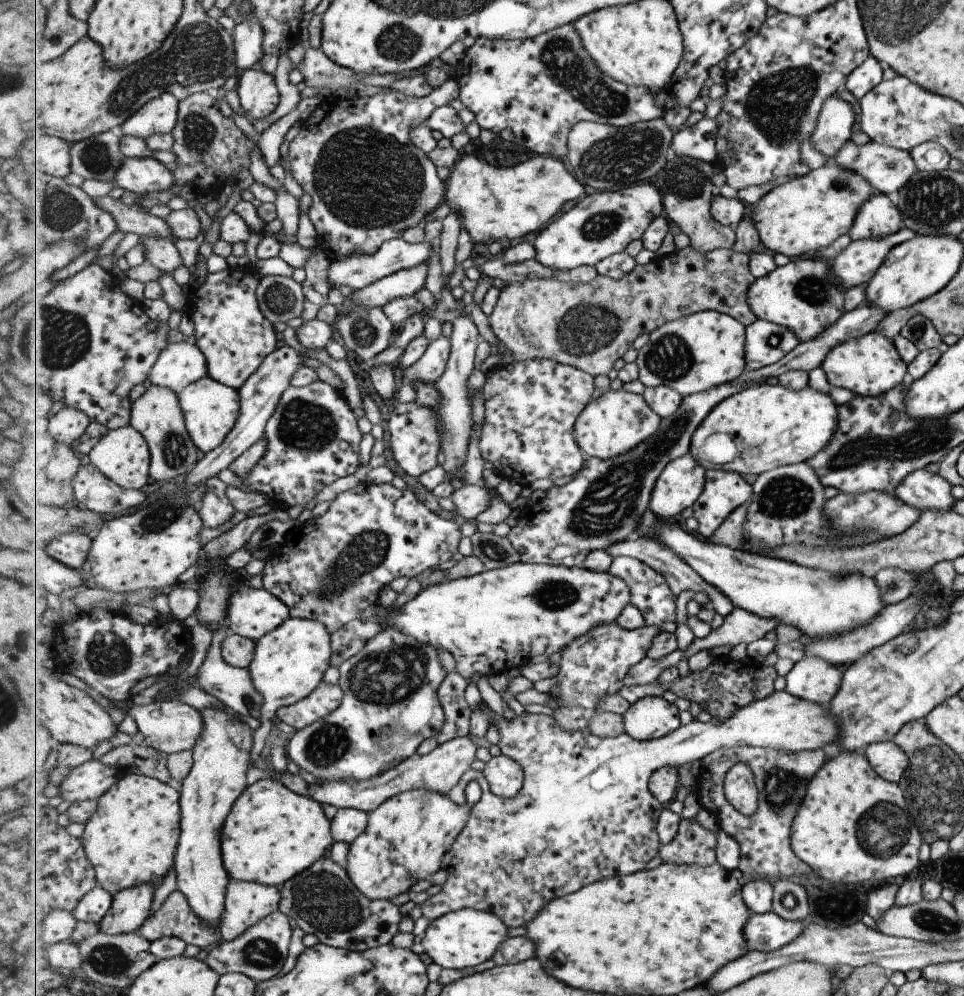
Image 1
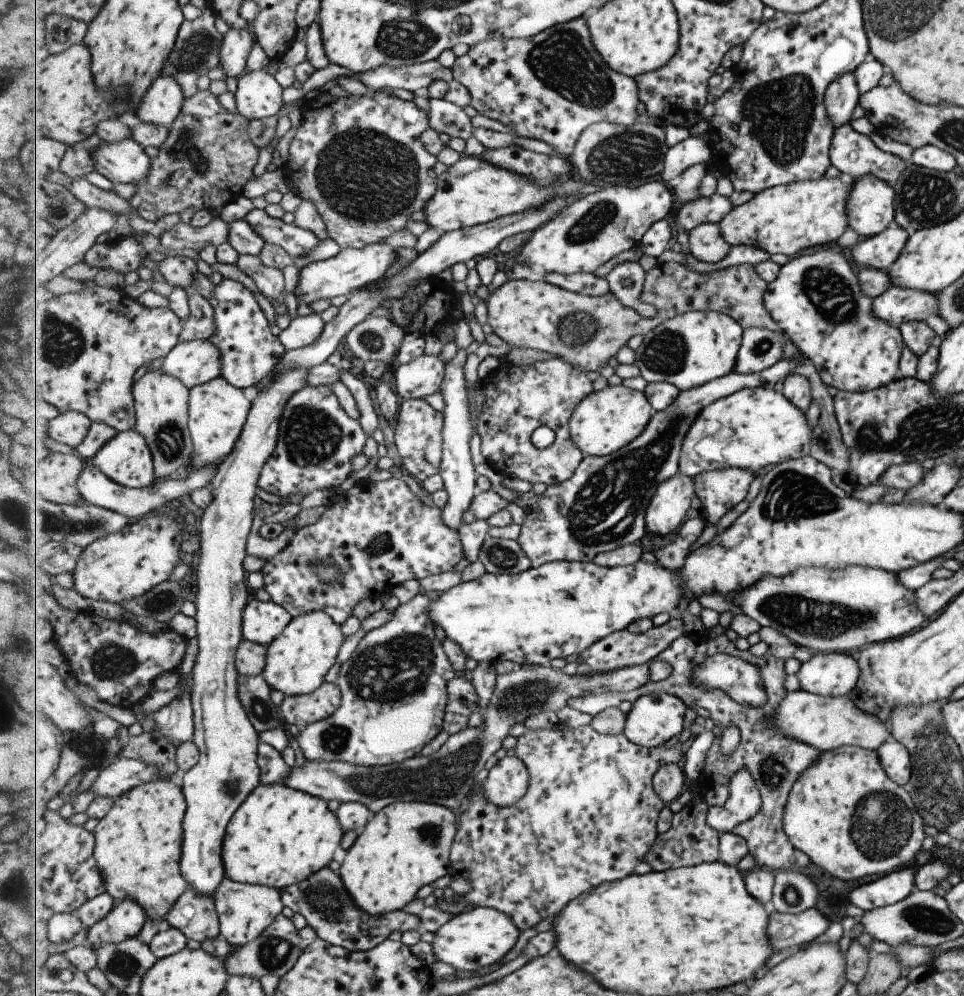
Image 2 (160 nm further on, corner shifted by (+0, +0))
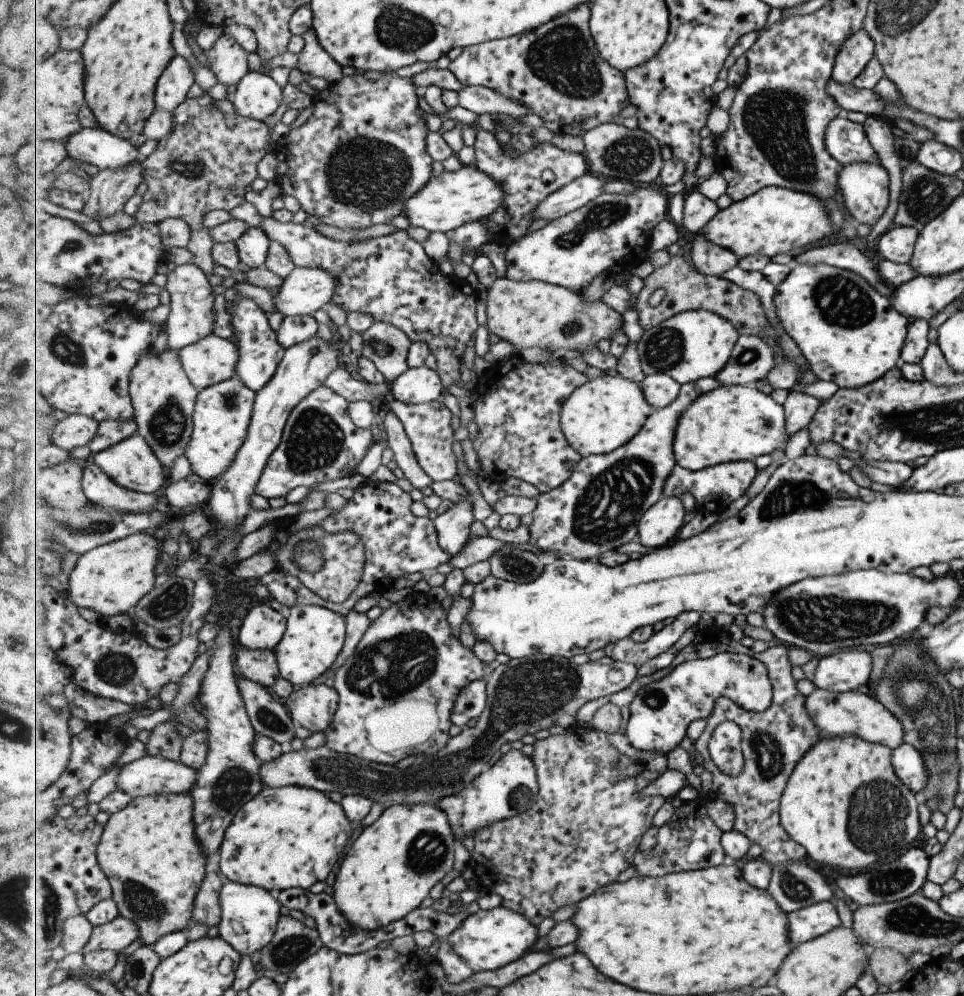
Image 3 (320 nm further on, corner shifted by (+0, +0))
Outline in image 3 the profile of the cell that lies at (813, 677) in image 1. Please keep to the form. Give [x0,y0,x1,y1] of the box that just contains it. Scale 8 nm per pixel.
[812,647,871,693]

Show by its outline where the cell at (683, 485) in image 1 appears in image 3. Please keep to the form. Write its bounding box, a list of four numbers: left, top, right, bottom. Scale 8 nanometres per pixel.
[638,495,688,549]

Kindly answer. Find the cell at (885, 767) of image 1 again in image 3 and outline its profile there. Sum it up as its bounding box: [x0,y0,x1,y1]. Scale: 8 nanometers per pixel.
[890,743,928,793]

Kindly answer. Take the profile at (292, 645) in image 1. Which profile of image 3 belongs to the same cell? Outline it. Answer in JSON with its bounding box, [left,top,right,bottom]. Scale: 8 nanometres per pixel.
[275,605,347,688]

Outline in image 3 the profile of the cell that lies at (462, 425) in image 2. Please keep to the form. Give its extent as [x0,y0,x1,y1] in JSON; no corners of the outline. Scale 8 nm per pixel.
[434,499,475,555]

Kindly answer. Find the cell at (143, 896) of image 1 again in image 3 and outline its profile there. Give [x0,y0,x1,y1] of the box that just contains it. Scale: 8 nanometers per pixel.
[84,915,140,953]

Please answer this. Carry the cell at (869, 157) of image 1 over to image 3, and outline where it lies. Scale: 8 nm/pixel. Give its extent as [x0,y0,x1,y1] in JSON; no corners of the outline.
[824,118,877,166]

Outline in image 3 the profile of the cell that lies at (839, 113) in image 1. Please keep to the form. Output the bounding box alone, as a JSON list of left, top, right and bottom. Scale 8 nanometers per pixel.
[830,26,874,83]

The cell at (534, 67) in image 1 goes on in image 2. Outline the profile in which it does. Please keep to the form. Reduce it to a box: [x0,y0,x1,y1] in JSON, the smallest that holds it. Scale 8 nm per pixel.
[452,17,641,157]

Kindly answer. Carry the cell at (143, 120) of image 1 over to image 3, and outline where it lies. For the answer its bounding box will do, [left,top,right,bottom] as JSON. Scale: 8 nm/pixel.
[157,56,194,113]

